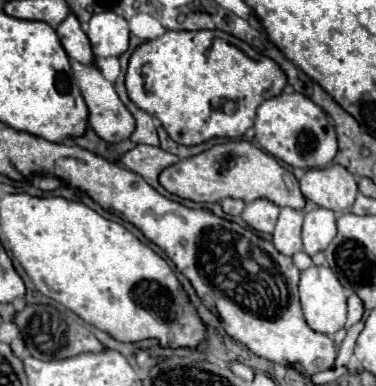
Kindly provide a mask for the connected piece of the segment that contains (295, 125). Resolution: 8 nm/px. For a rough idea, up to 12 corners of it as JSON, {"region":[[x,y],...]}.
{"region":[[296,92],[264,100],[254,132],[294,168],[338,150],[326,112]]}

